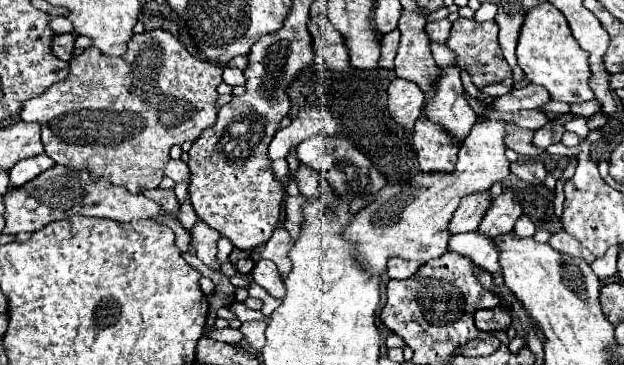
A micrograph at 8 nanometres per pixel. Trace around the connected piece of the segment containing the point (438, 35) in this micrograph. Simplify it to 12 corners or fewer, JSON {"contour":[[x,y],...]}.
{"contour":[[448,20],[426,24],[432,42],[446,44],[452,24]]}

